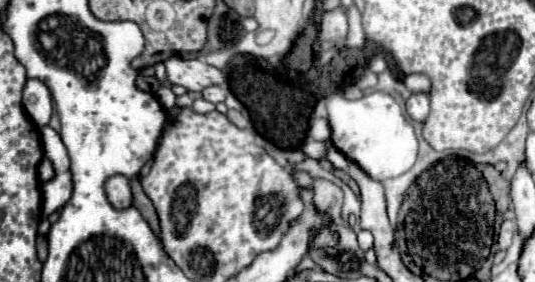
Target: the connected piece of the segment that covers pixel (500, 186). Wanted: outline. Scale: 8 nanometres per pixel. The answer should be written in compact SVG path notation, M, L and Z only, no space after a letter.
M478 164L478 168L490 186L490 192L492 192L494 204L496 204L496 212L504 214L510 206L510 182L490 164Z

